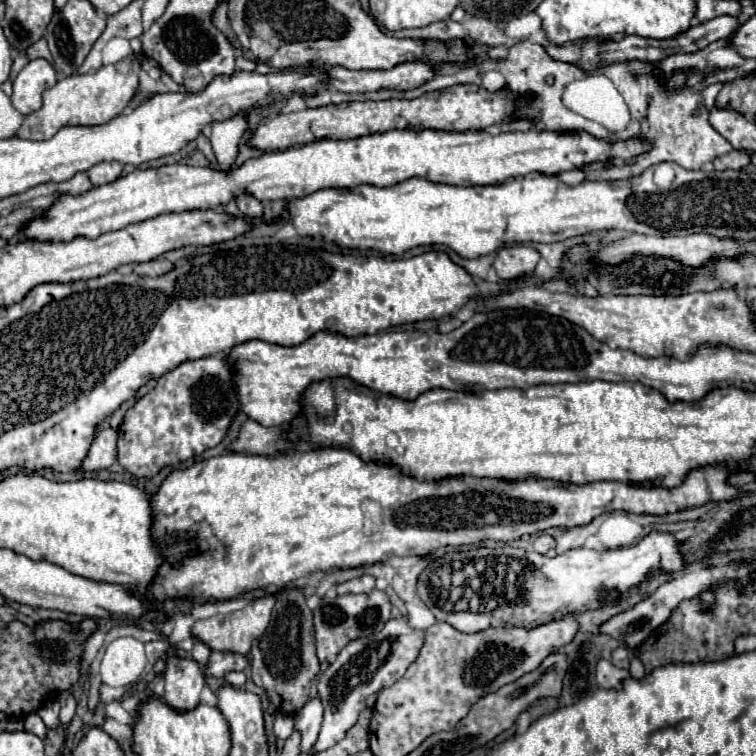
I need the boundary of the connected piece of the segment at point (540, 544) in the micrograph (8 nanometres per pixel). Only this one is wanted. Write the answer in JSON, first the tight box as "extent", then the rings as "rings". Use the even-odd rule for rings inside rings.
{"extent":[533,534,555,554],"rings":[[[541,534],[535,542],[533,542],[533,550],[539,554],[545,554],[549,548],[555,548],[555,540],[549,534]]]}

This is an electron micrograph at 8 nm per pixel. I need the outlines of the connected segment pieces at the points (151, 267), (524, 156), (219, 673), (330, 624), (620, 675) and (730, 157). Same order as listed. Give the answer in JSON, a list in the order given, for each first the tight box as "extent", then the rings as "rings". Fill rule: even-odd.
[{"extent":[135,258,173,276],"rings":[[[157,258],[157,260],[151,260],[151,262],[143,262],[143,264],[135,264],[135,272],[137,274],[145,274],[145,276],[159,276],[159,274],[165,274],[173,268],[171,262],[167,262],[165,258]]]},{"extent":[23,128,651,242],"rings":[[[531,128],[527,132],[499,132],[493,136],[485,130],[389,130],[355,140],[321,140],[291,148],[287,152],[265,152],[259,158],[247,160],[243,166],[231,170],[229,174],[183,164],[135,170],[125,178],[95,186],[83,196],[57,198],[47,208],[45,216],[29,222],[23,232],[29,238],[37,240],[69,242],[77,236],[97,238],[103,232],[119,230],[165,212],[219,208],[243,190],[265,202],[279,198],[303,198],[307,194],[313,194],[315,190],[325,190],[331,186],[393,186],[413,176],[453,186],[493,186],[505,182],[507,178],[521,178],[531,172],[557,176],[561,172],[569,172],[591,162],[629,162],[631,158],[637,158],[639,154],[645,154],[649,150],[651,142],[647,142],[645,138],[635,136],[627,140],[615,140],[611,144],[587,132],[559,134]]]},{"extent":[205,652,249,678],"rings":[[[211,652],[209,666],[205,670],[207,676],[223,678],[227,672],[233,670],[245,670],[249,666],[249,660],[245,654],[235,654],[235,652]]]},{"extent":[315,590,391,668],"rings":[[[371,590],[369,594],[345,594],[337,598],[323,598],[315,610],[315,646],[323,668],[327,668],[339,654],[339,650],[353,638],[369,636],[381,630],[391,618],[391,602],[383,590]]]},{"extent":[595,660,629,688],"rings":[[[599,660],[597,668],[595,668],[595,676],[597,676],[597,684],[601,688],[619,688],[621,680],[629,678],[629,670],[617,668],[609,660]]]},{"extent":[713,150,751,170],"rings":[[[731,150],[731,152],[727,152],[725,156],[715,158],[713,166],[715,166],[715,170],[727,170],[727,168],[741,170],[741,168],[745,168],[749,162],[751,162],[749,154],[743,154],[743,150]]]}]

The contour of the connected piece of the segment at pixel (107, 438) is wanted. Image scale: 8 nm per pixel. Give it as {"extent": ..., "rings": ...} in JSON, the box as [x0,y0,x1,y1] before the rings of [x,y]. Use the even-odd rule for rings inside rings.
{"extent":[81,428,117,472],"rings":[[[103,428],[89,450],[89,456],[81,464],[81,472],[97,472],[109,468],[117,460],[117,430]]]}

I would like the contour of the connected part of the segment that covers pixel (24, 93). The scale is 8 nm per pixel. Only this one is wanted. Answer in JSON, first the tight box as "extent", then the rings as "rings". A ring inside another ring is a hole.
{"extent":[11,58,57,116],"rings":[[[43,58],[31,60],[13,80],[13,94],[11,94],[13,108],[23,116],[35,112],[41,106],[43,90],[55,86],[55,82],[57,74],[47,60]]]}

